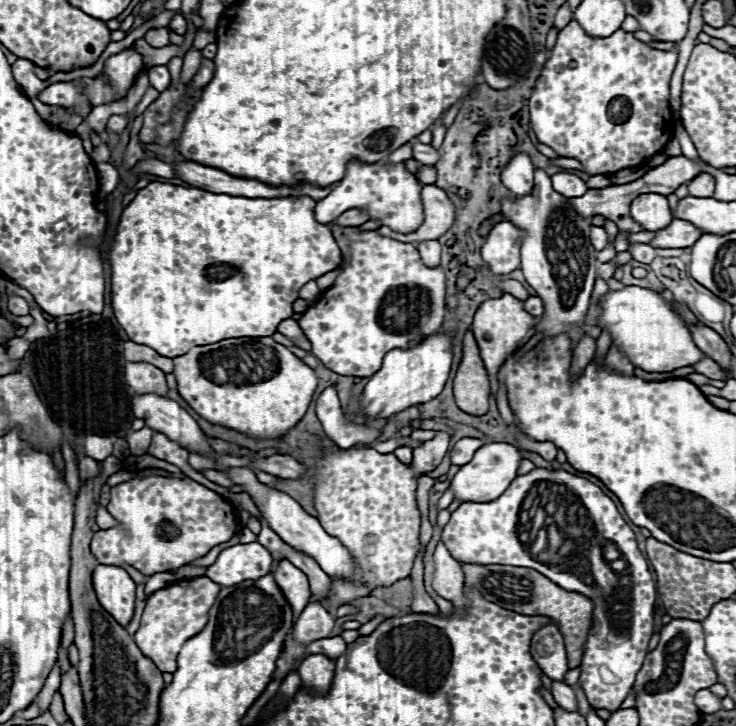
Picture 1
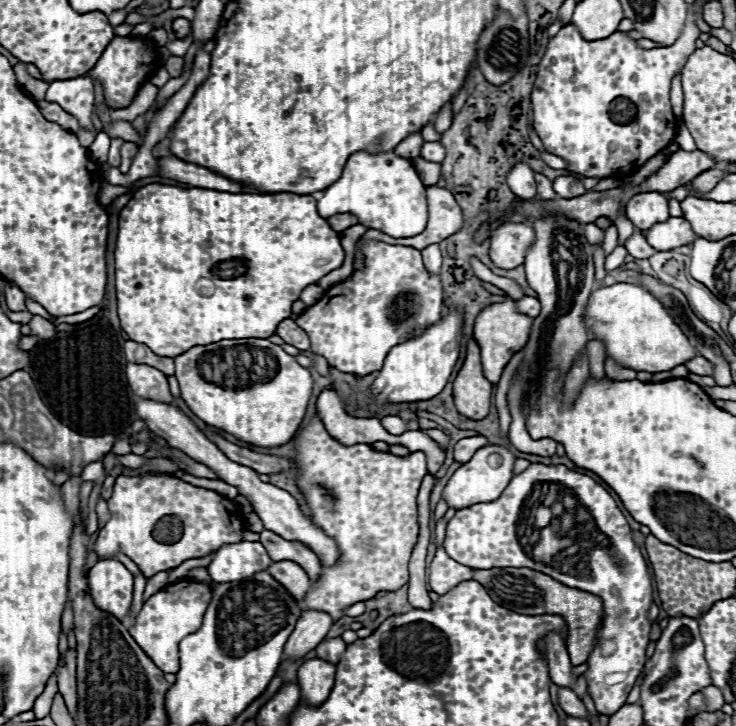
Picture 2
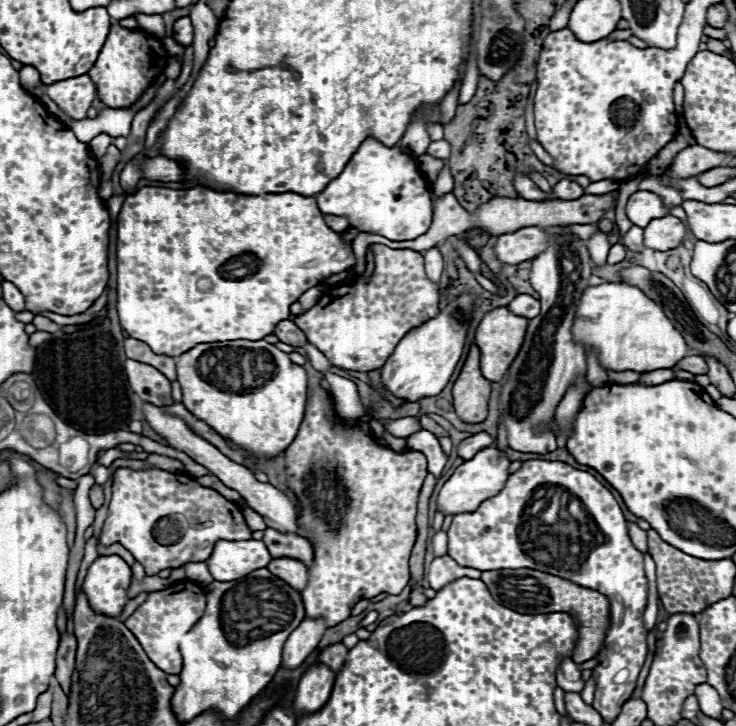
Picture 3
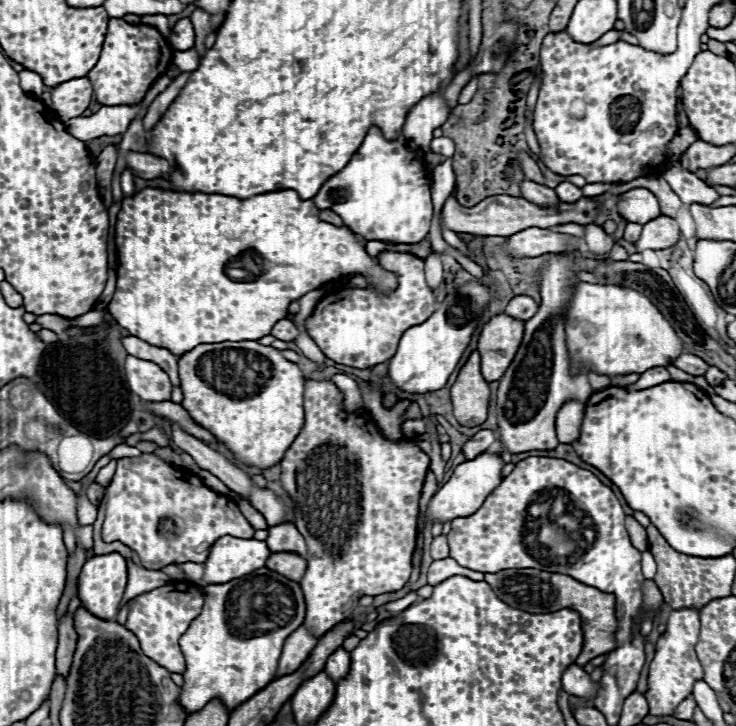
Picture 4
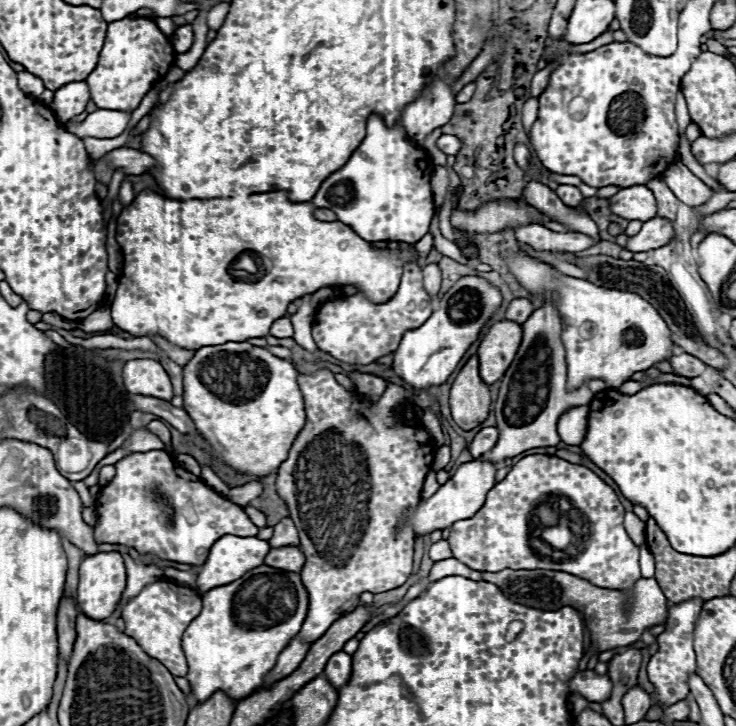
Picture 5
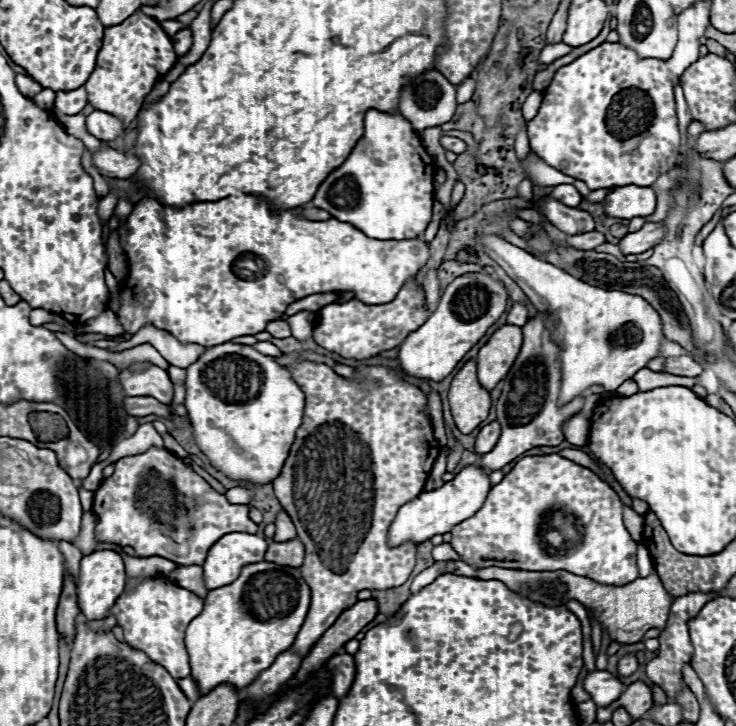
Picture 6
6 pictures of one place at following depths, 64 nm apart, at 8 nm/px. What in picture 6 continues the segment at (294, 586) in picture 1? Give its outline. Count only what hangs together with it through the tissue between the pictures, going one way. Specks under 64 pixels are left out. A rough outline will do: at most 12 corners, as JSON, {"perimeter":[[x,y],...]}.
{"perimeter":[[298,538],[272,542],[266,560],[298,568],[304,544]]}

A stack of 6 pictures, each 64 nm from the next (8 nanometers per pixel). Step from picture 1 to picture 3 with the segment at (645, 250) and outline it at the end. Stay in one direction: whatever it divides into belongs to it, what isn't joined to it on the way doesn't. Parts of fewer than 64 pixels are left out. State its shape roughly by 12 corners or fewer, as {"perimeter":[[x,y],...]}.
{"perimeter":[[632,226],[620,242],[634,252],[644,252],[642,228]]}

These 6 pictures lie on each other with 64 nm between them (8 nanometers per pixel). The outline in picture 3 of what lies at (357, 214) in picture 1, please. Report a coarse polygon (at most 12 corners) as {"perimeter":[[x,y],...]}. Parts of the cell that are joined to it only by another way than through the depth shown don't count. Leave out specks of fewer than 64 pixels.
{"perimeter":[[324,214],[332,230],[344,232],[350,228],[344,216]]}

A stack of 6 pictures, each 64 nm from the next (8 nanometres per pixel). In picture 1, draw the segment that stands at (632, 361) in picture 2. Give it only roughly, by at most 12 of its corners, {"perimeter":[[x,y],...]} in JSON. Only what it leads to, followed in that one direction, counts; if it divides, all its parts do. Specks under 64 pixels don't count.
{"perimeter":[[650,288],[600,298],[598,328],[636,368],[672,372],[704,358]]}

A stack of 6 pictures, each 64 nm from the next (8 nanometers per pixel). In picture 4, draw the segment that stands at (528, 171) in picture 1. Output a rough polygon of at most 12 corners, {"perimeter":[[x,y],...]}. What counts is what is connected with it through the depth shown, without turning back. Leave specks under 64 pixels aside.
{"perimeter":[[532,180],[520,184],[528,202],[538,206],[558,206],[560,200],[552,188]]}

